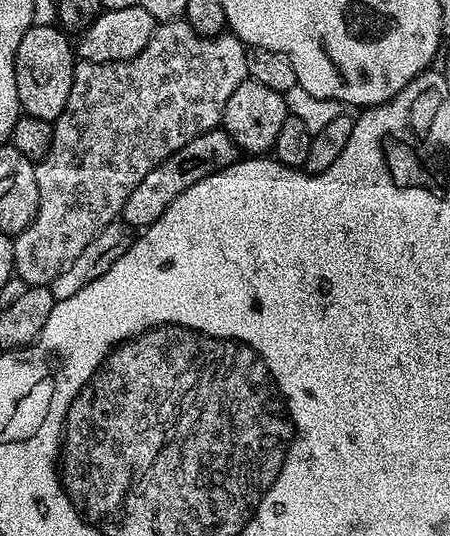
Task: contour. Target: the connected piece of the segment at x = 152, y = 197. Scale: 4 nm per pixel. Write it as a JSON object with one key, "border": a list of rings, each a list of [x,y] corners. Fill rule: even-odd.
{"border":[[[222,127],[206,131],[198,139],[190,139],[186,147],[178,147],[174,155],[162,159],[162,163],[152,168],[146,179],[142,179],[142,183],[138,183],[138,187],[130,191],[130,199],[126,199],[124,204],[122,220],[137,230],[147,229],[164,214],[170,203],[174,203],[174,199],[178,199],[178,195],[182,195],[182,191],[186,191],[186,187],[194,187],[198,179],[206,179],[206,175],[214,170],[224,169],[237,160],[238,150],[234,139],[230,139],[230,135]]]}

